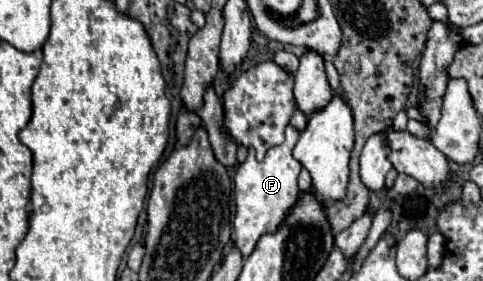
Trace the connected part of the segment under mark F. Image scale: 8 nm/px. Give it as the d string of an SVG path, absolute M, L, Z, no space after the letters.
M288 125L286 127L286 139L282 145L278 147L270 147L264 161L256 161L254 153L248 153L248 159L238 165L236 169L236 177L234 177L234 193L236 193L236 217L234 217L234 247L242 253L242 257L246 259L258 239L264 233L276 233L278 227L284 223L286 215L290 213L290 209L298 203L298 173L302 169L302 165L292 157L292 149L298 141L300 133Z

